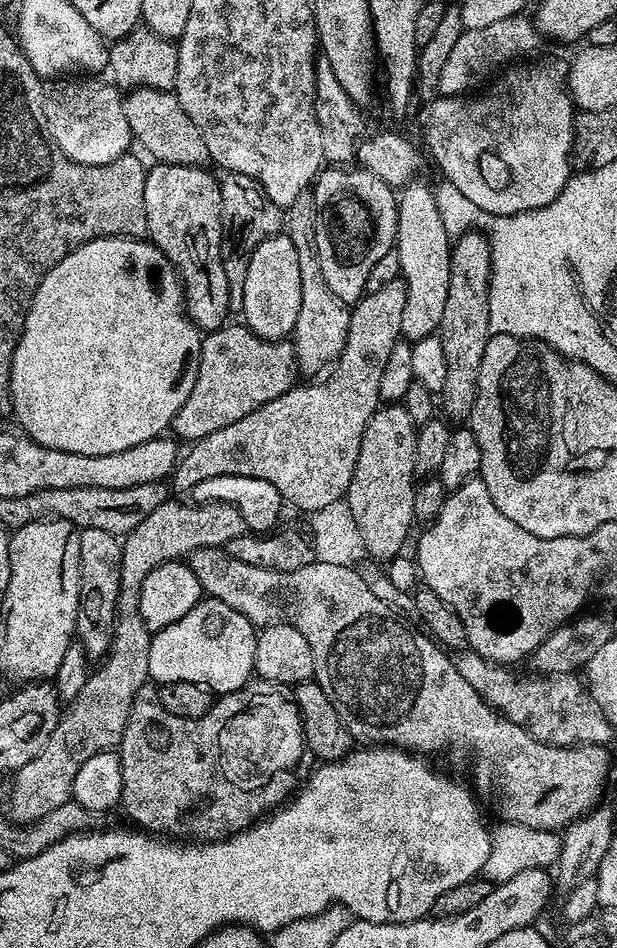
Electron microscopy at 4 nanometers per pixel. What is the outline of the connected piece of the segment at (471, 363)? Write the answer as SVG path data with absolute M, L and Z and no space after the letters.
M469 230L455 237L450 262L450 290L446 294L446 310L442 310L442 322L438 335L446 354L446 386L443 415L471 417L476 401L476 383L480 373L482 354L488 337L493 335L490 326L490 274L492 251L487 235L480 230Z

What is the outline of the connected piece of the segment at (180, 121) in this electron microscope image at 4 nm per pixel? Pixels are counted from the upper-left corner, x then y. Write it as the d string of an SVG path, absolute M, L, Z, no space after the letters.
M134 88L124 96L126 122L130 122L133 141L141 144L161 164L181 164L182 166L204 166L209 163L206 142L182 110L175 91L163 92L157 88Z

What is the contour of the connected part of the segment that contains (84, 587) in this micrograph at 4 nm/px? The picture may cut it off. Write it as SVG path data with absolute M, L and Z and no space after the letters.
M79 529L80 541L80 609L76 619L75 639L86 650L89 658L103 658L112 645L112 635L117 622L116 599L120 597L121 541L106 530Z

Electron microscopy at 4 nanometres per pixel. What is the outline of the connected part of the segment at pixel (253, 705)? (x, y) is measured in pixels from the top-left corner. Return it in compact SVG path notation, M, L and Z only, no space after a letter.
M149 682L142 685L138 694L134 694L134 702L130 706L130 718L126 722L126 730L118 745L122 762L122 782L124 783L122 786L122 808L128 811L129 818L133 820L131 823L152 834L167 834L172 838L187 838L192 842L211 842L213 840L227 840L235 832L243 832L269 810L283 805L298 787L298 779L296 780L292 771L299 766L300 759L306 756L306 745L304 731L300 725L300 711L296 709L295 703L289 697L287 700L280 692L283 691L277 690L268 682L249 682L236 692L223 693L213 703L212 708L206 710L206 714L202 714L202 718L187 720L170 714L170 710L166 710L166 706L162 706L155 683Z

